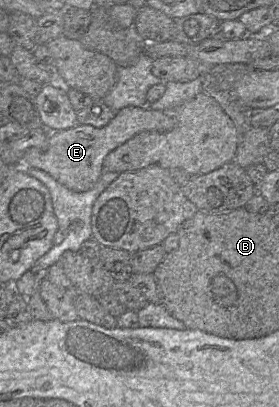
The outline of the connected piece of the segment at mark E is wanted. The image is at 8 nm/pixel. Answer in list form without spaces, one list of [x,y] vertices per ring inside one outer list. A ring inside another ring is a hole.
[[[127,106],[118,110],[103,127],[77,124],[70,129],[50,132],[45,145],[26,152],[22,167],[43,170],[69,190],[85,192],[93,188],[103,174],[104,159],[111,151],[141,132],[168,132],[175,126],[176,118],[171,111]]]

